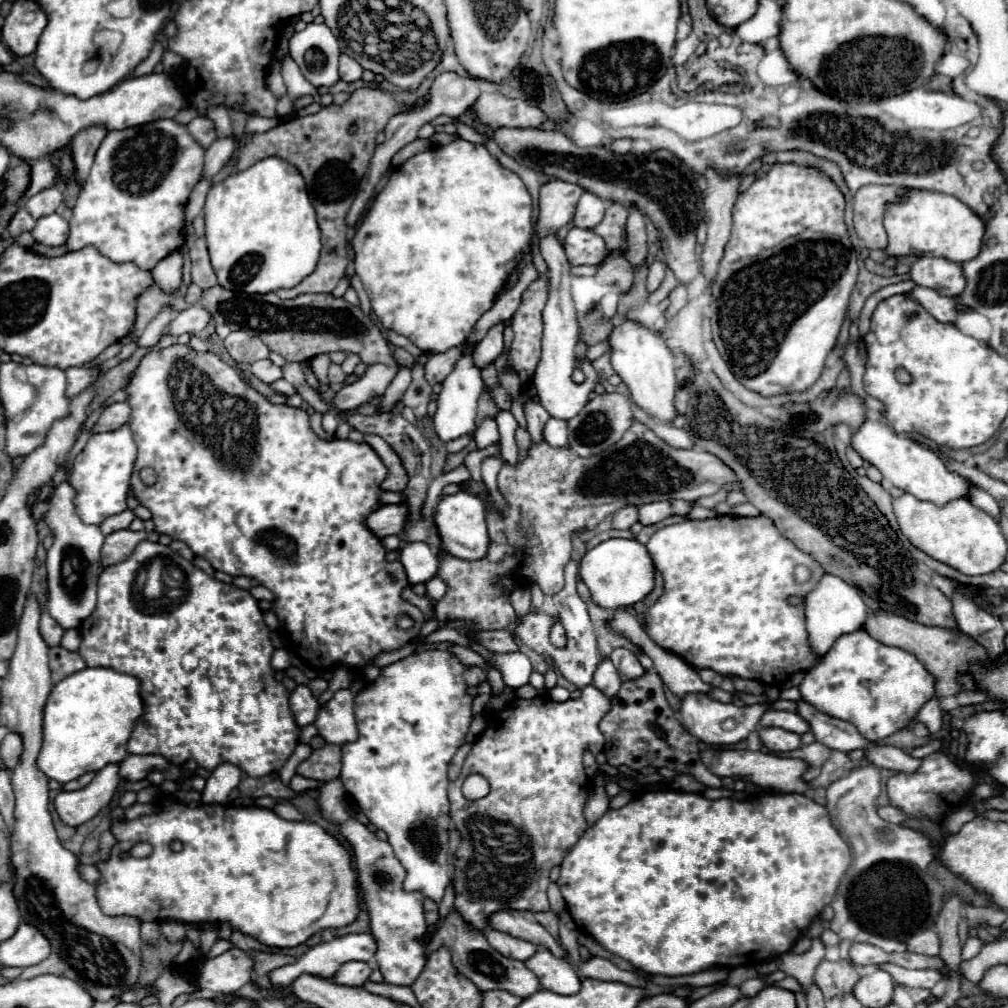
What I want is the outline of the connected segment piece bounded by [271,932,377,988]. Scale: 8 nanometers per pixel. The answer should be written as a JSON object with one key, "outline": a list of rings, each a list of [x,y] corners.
{"outline":[[[365,932],[365,934],[347,934],[347,936],[339,936],[339,938],[333,938],[331,942],[321,942],[317,946],[313,946],[309,952],[305,952],[295,964],[287,964],[287,966],[281,966],[277,970],[271,972],[271,984],[277,988],[277,986],[289,986],[297,976],[301,974],[315,974],[315,976],[321,976],[321,978],[331,978],[341,964],[349,962],[349,960],[363,960],[363,962],[371,962],[373,956],[377,952],[377,940],[371,932]]]}

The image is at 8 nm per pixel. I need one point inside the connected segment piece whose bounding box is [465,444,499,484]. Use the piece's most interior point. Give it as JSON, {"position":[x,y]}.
{"position":[473,462]}

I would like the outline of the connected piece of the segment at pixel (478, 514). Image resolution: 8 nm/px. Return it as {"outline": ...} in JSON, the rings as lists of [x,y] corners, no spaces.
{"outline":[[[461,490],[453,496],[443,496],[433,518],[439,528],[443,548],[449,554],[463,560],[481,560],[487,556],[489,534],[487,534],[487,522],[485,522],[485,508],[483,508],[483,502],[475,494]]]}

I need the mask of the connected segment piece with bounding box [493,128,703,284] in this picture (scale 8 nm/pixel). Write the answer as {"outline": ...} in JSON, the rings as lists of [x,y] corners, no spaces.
{"outline":[[[497,128],[493,132],[493,140],[505,154],[535,172],[571,180],[607,202],[619,202],[627,210],[635,206],[657,228],[667,266],[675,272],[677,280],[681,284],[689,284],[699,274],[695,242],[695,228],[703,218],[699,176],[671,152],[655,150],[635,156],[615,154],[609,146],[581,148],[563,132],[541,128]]]}

